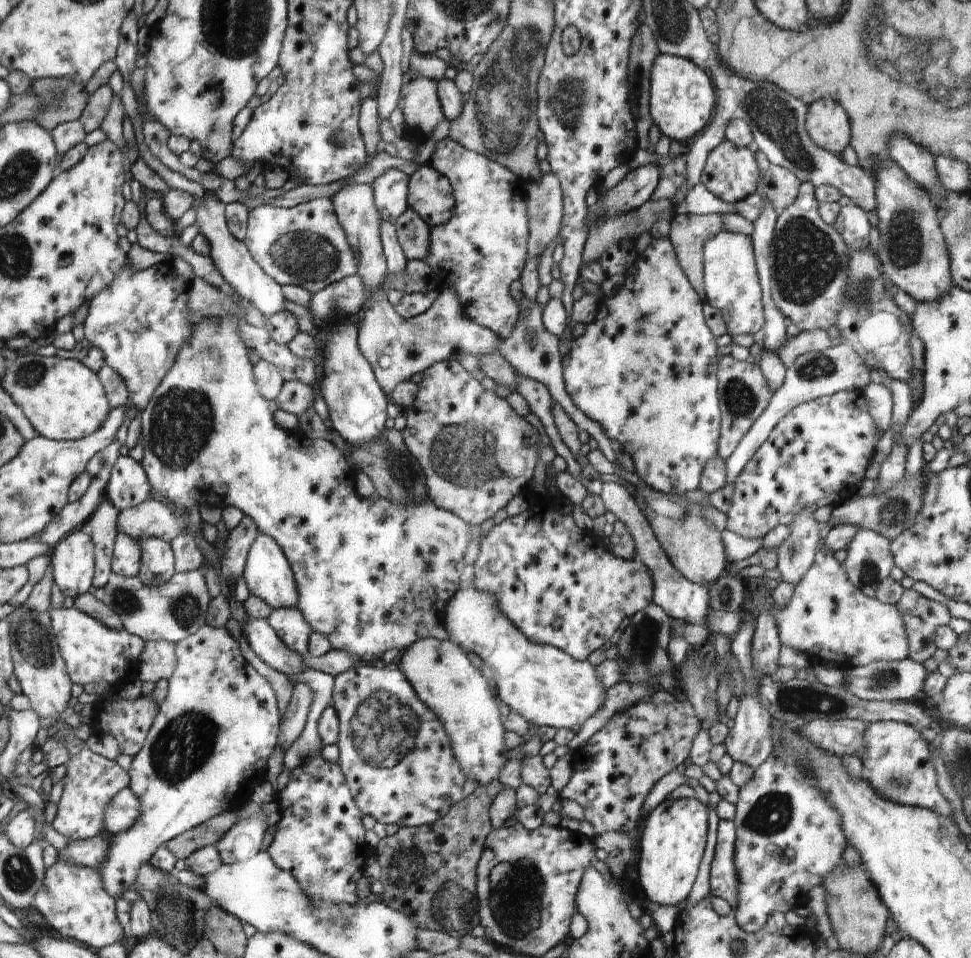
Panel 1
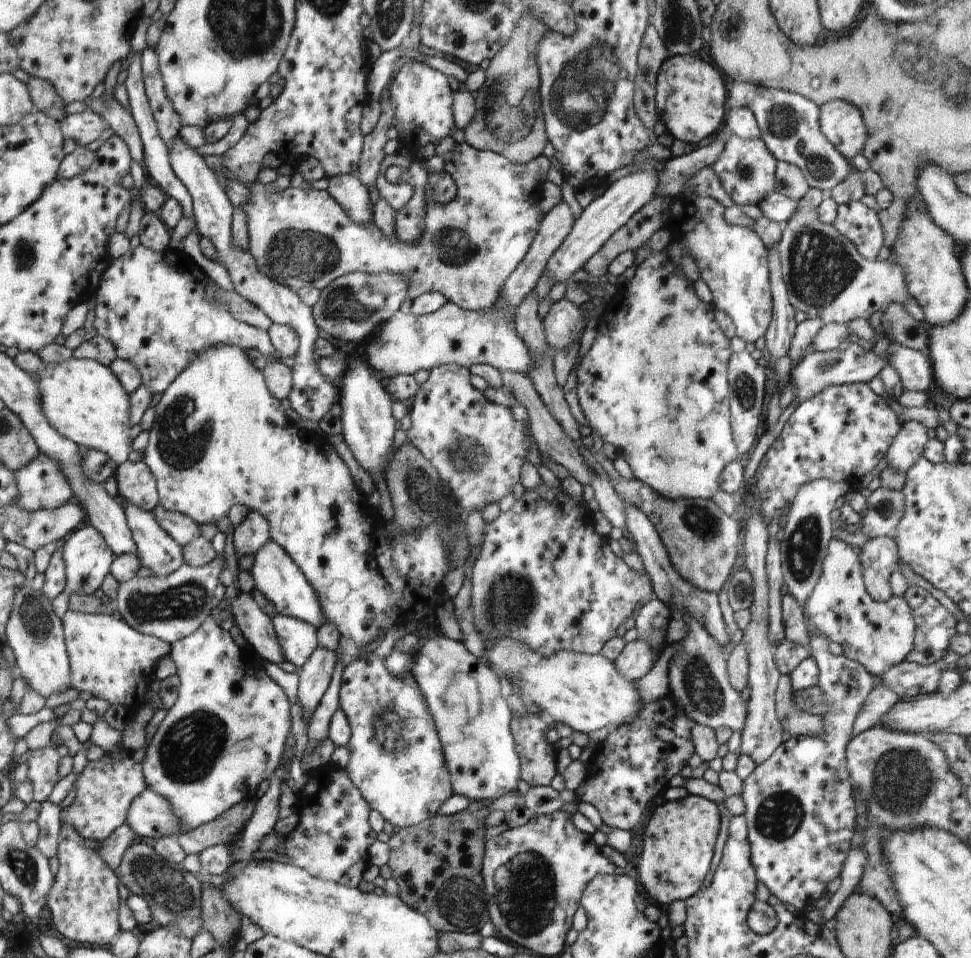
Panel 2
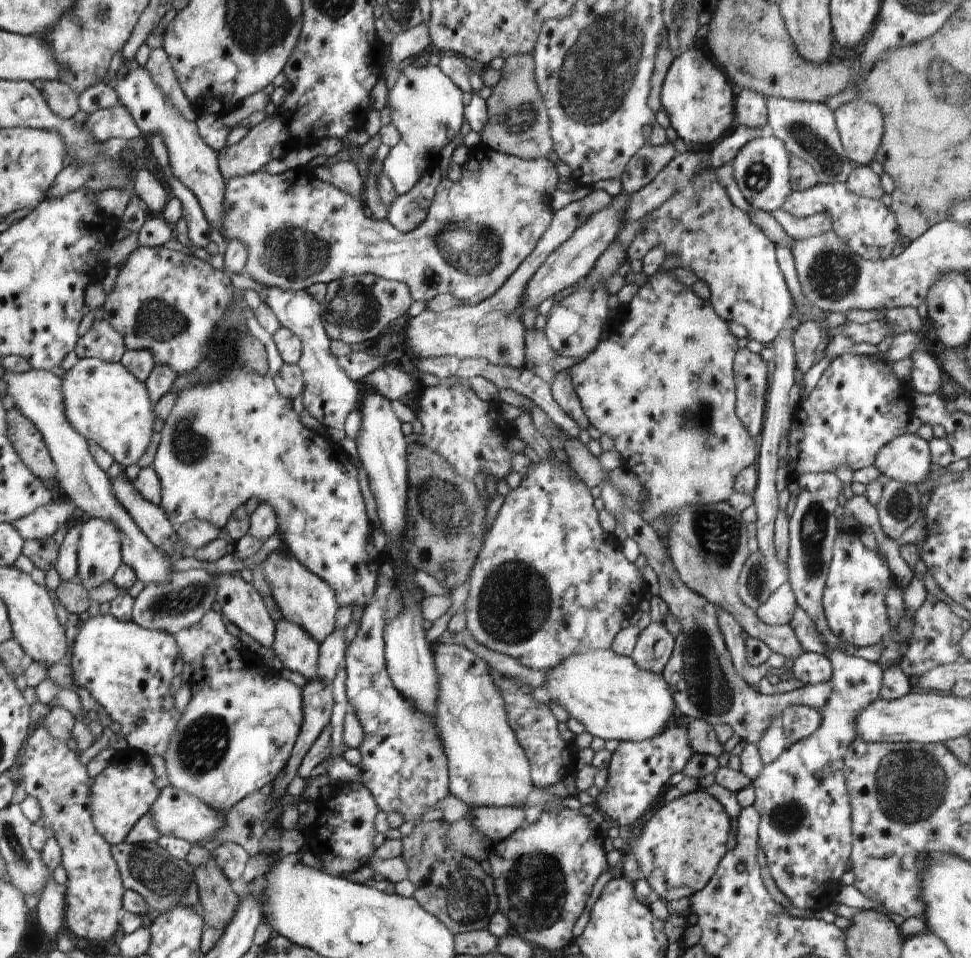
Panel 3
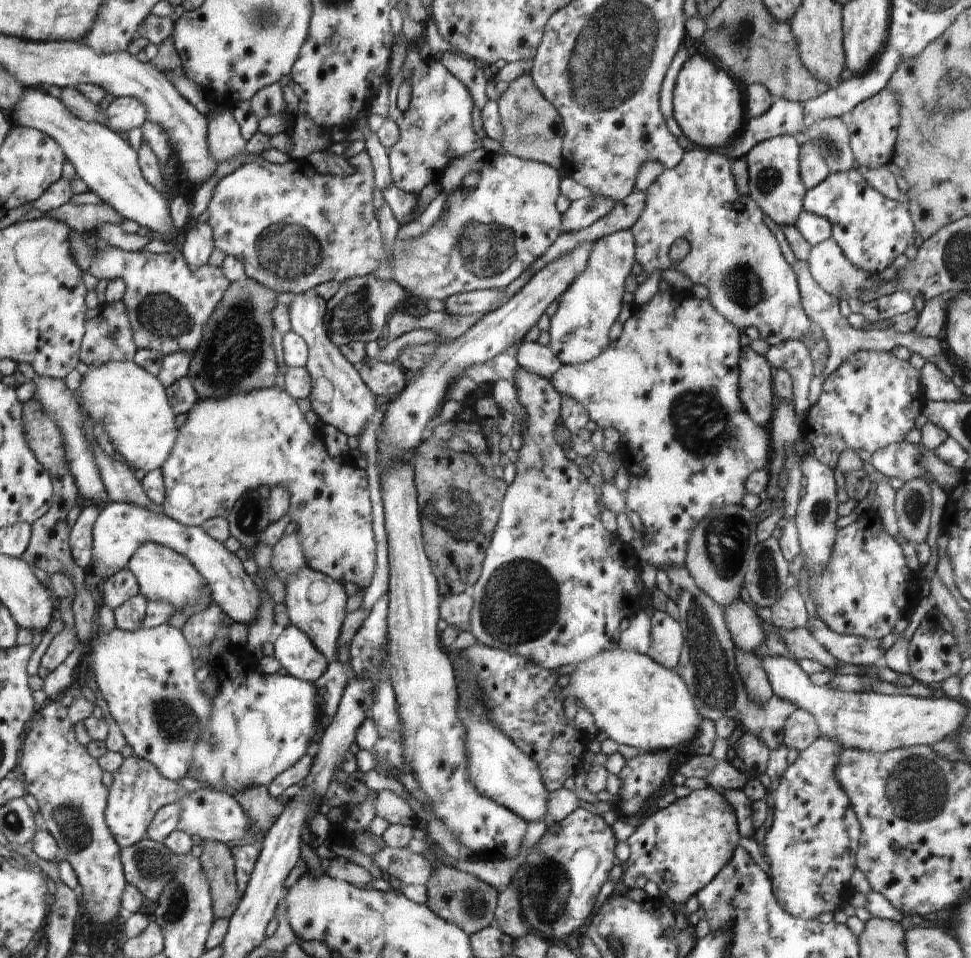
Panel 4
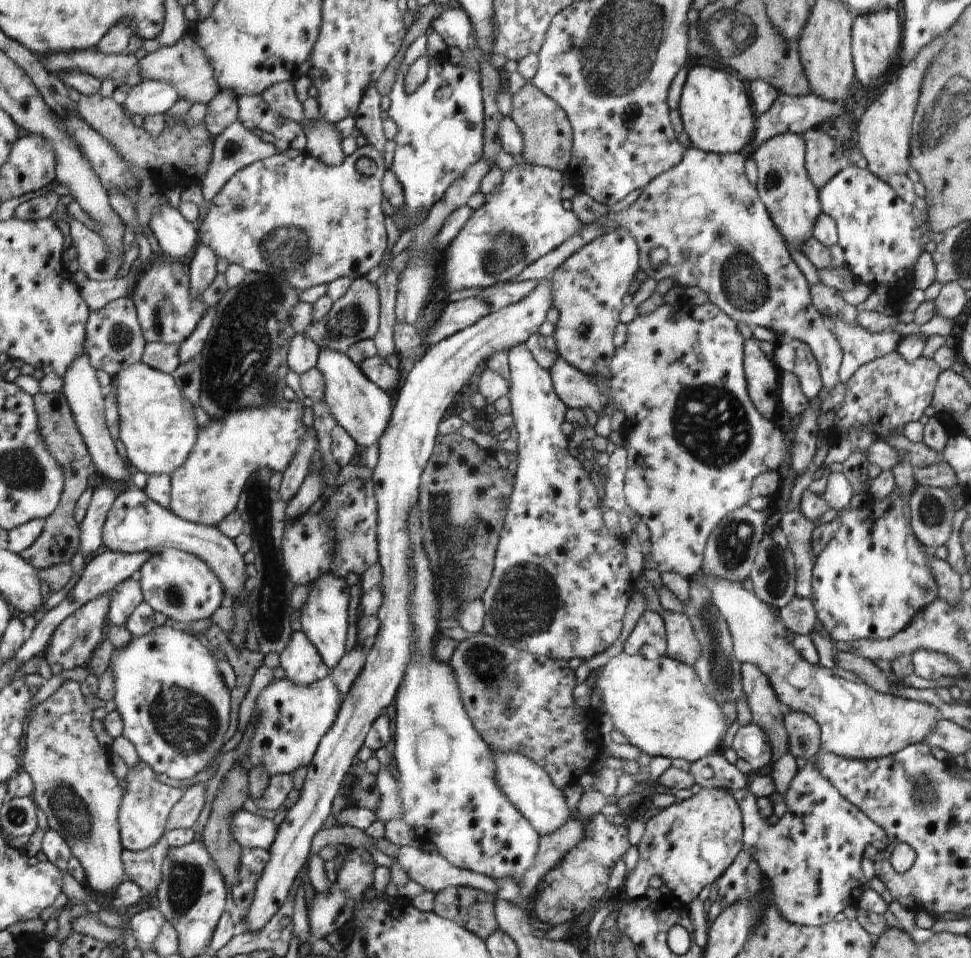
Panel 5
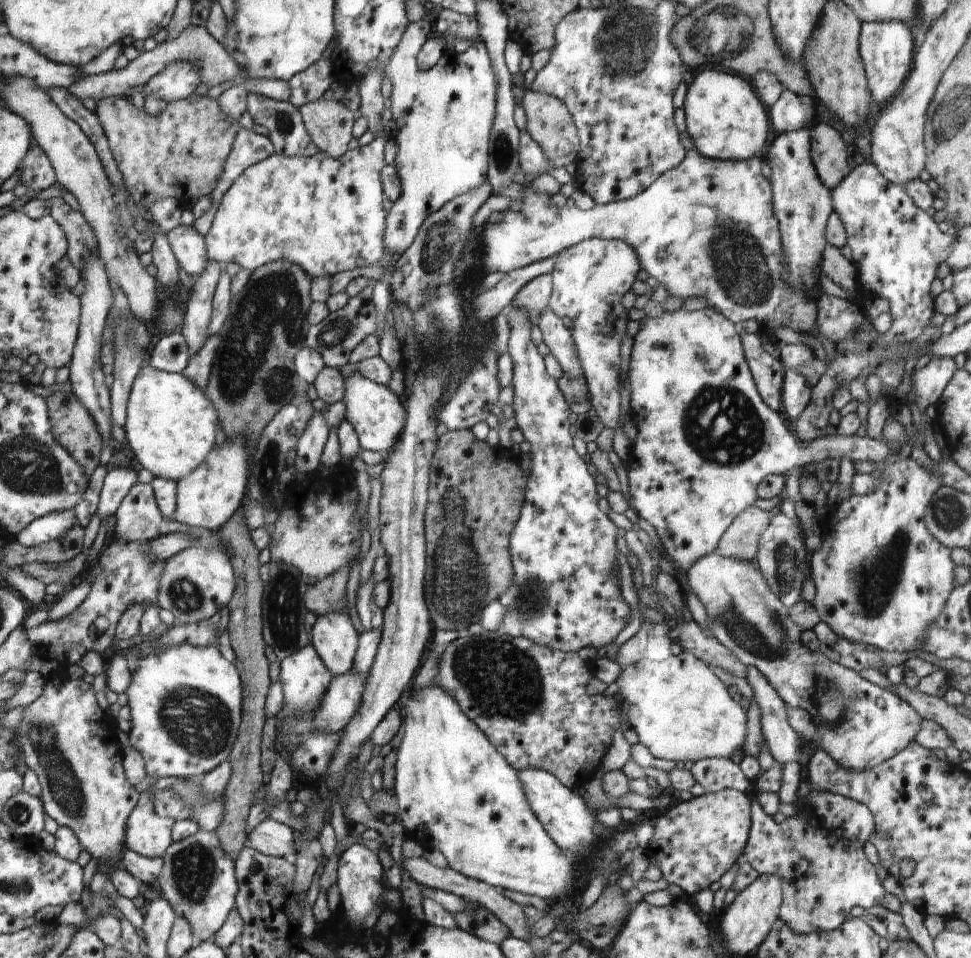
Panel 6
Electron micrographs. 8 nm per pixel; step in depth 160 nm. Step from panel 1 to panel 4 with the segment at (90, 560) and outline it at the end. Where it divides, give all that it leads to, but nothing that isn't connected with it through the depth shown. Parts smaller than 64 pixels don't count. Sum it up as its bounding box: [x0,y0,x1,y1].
[92,501,261,624]

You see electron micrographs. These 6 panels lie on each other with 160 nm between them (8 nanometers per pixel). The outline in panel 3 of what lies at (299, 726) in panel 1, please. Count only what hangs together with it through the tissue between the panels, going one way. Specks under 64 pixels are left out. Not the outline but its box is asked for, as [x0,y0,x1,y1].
[315,630,345,684]

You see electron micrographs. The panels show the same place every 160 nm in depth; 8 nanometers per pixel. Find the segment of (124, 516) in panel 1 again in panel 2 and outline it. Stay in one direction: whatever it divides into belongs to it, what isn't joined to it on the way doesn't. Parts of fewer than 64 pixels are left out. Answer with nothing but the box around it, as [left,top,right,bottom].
[151,504,201,547]

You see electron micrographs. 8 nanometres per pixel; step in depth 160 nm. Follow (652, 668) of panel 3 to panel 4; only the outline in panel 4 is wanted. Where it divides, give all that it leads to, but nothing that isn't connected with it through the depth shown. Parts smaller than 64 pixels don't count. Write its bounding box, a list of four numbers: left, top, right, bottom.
[646,610,684,670]

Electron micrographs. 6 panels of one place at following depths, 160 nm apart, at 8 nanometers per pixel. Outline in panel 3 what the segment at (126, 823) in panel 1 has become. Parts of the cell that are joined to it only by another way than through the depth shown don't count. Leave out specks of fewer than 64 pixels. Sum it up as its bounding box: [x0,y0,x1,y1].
[148,786,225,845]

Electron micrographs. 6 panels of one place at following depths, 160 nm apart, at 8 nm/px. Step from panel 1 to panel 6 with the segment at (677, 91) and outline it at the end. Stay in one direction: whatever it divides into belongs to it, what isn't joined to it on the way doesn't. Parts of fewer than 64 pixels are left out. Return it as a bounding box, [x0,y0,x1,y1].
[683,70,769,161]

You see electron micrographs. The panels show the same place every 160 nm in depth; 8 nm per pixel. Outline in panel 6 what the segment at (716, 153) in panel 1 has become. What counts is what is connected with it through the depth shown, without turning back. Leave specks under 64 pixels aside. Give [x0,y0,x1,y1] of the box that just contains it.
[764,127,834,289]

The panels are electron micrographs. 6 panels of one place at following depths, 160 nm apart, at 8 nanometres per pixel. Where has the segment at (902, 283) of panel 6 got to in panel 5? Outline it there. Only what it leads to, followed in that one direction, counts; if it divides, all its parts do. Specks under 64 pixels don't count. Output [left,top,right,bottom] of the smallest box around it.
[818,166,931,383]

